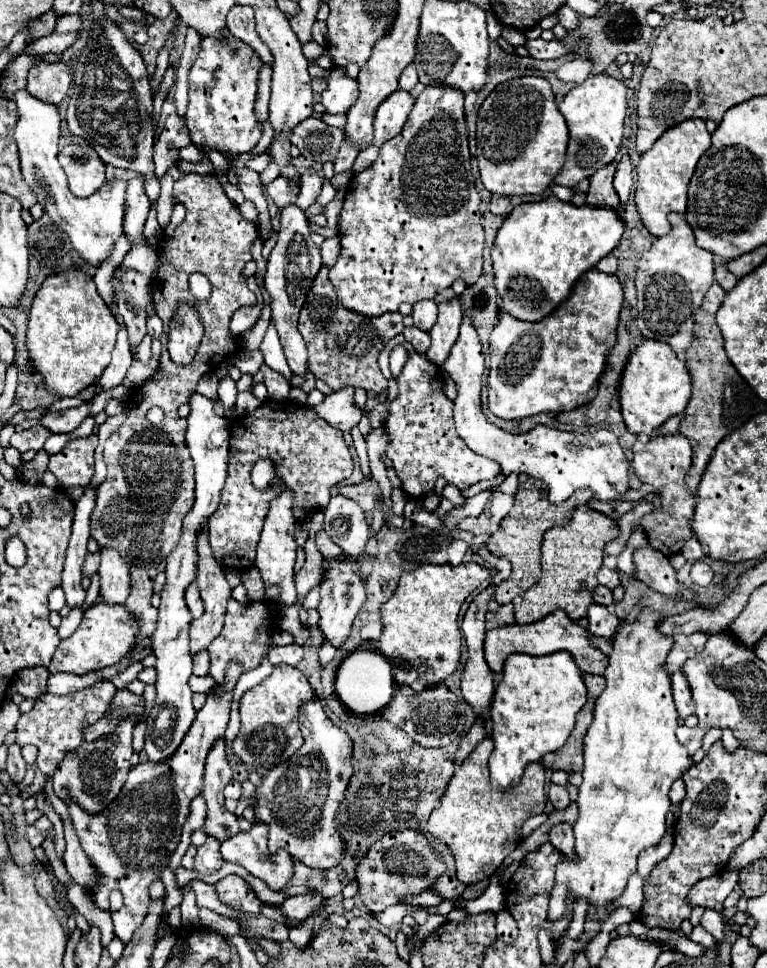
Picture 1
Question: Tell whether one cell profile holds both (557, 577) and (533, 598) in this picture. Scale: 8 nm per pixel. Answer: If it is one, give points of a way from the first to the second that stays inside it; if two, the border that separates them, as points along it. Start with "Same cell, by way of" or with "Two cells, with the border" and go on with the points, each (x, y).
Same cell, by way of (550, 579)

